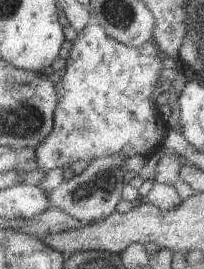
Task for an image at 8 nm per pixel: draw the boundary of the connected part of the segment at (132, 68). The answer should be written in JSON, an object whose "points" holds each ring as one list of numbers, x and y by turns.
{"points":[[99,23,89,24,78,33,72,41,66,71,56,82,60,104,52,133,35,148,38,166,48,171,114,154,148,158,161,147,169,126,151,102,151,94,163,81,159,79,162,58,155,41,130,47,111,38]]}

